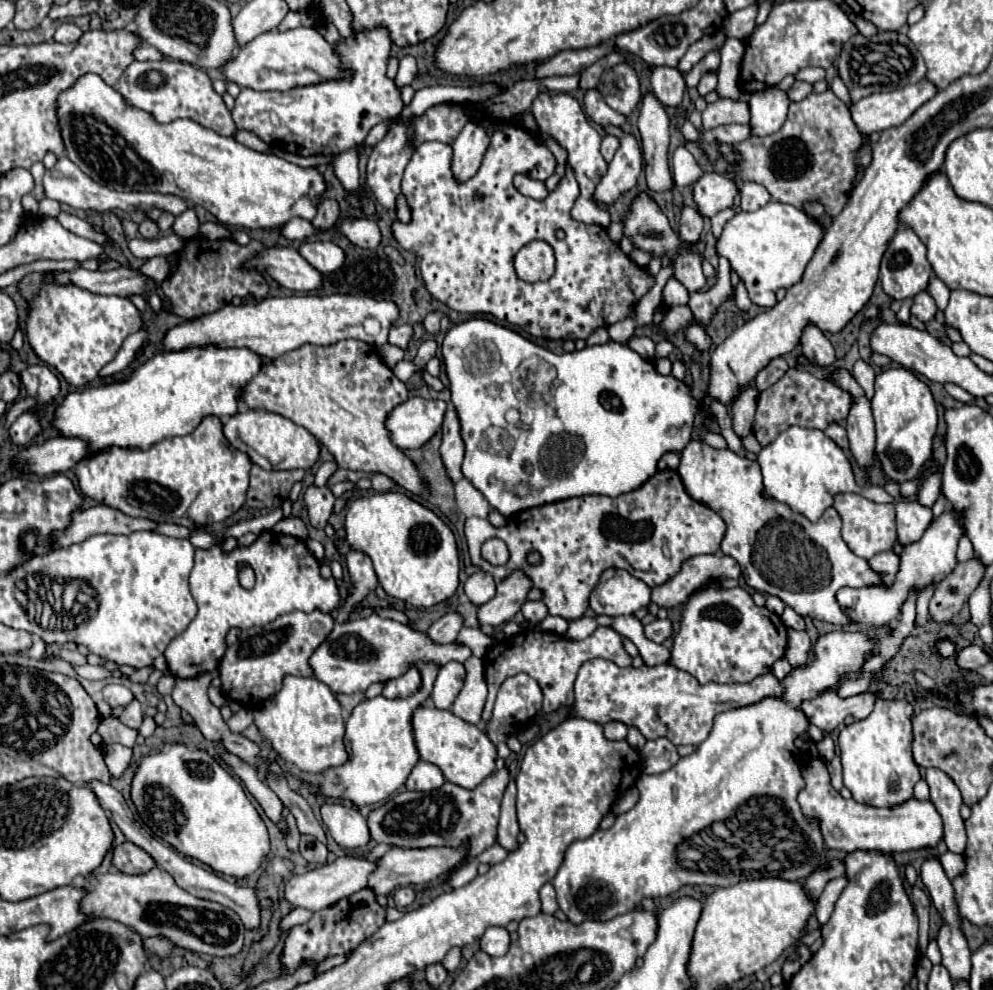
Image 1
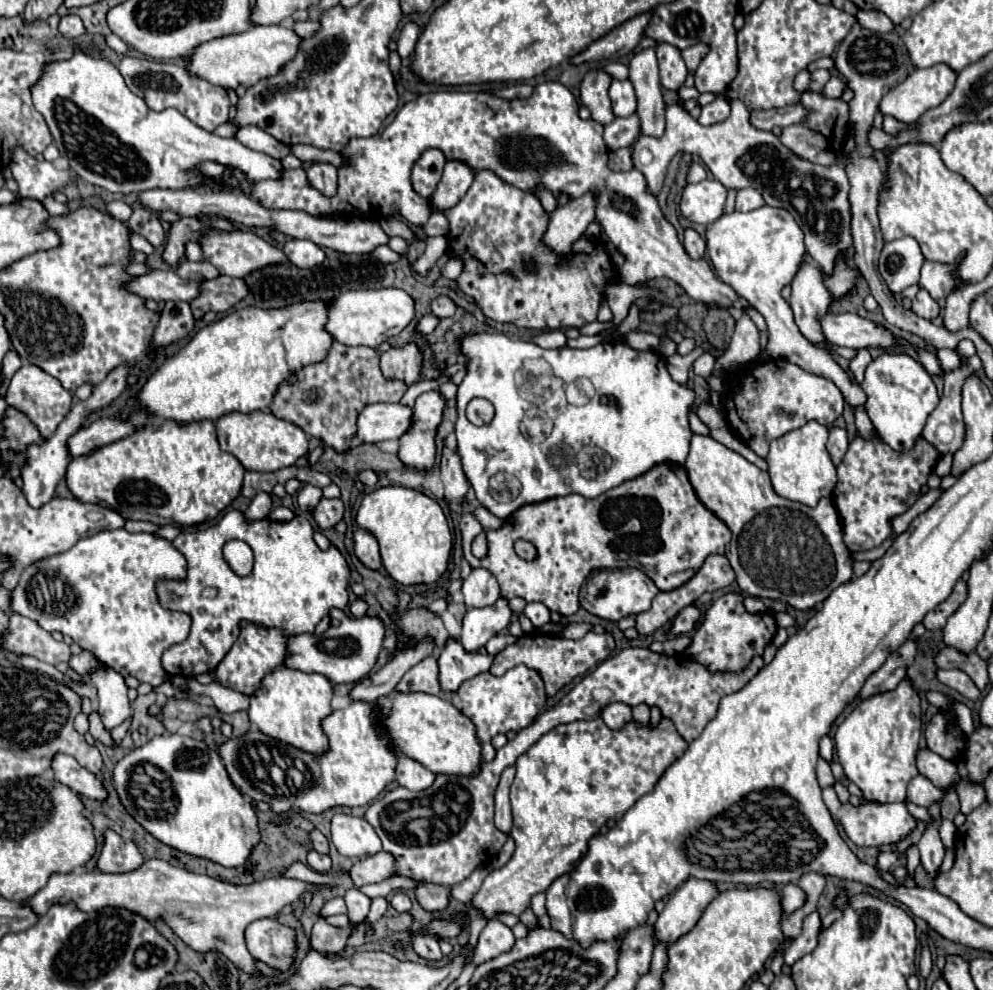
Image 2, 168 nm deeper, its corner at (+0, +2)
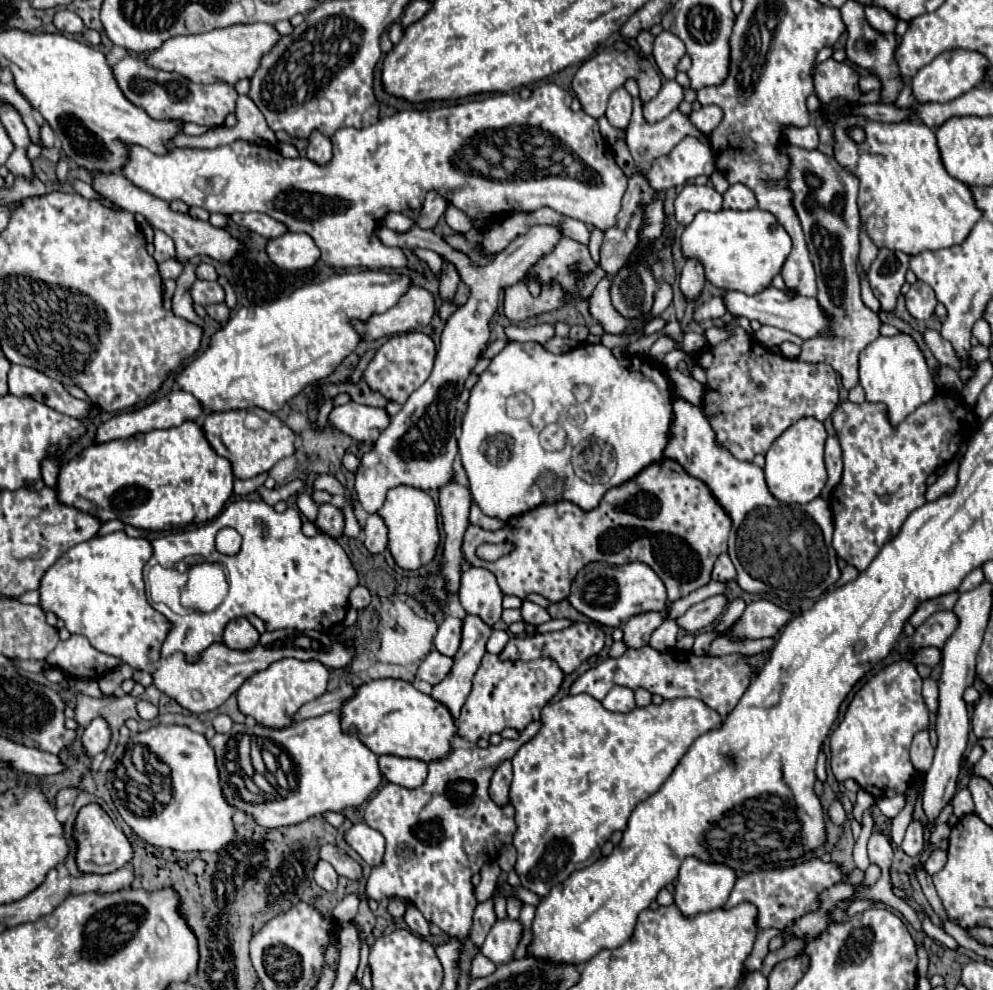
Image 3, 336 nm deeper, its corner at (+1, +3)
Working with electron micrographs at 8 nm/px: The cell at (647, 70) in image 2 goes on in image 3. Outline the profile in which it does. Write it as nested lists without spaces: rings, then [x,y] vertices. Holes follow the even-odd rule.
[[[650,30],[640,32],[640,34],[636,36],[636,40],[638,40],[638,46],[640,46],[640,50],[642,50],[642,56],[648,58],[648,56],[652,54],[652,42],[654,42],[654,36],[650,34]]]

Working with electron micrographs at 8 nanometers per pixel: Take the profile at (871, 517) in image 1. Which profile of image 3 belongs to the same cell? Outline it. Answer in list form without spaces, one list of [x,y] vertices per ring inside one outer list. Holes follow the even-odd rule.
[[[938,388],[936,396],[930,402],[922,404],[916,412],[906,416],[898,426],[890,424],[884,404],[872,404],[872,402],[854,404],[850,400],[840,402],[836,406],[836,410],[832,412],[830,420],[832,420],[832,426],[840,440],[842,460],[844,460],[842,480],[830,496],[830,506],[832,506],[832,516],[834,516],[832,546],[838,554],[838,558],[842,558],[846,564],[850,564],[862,572],[870,566],[870,562],[876,558],[880,548],[900,532],[908,514],[926,502],[926,498],[924,498],[926,478],[940,466],[946,466],[958,454],[962,442],[970,440],[972,432],[976,430],[976,426],[974,426],[976,412],[974,412],[974,408],[966,406],[950,390]]]

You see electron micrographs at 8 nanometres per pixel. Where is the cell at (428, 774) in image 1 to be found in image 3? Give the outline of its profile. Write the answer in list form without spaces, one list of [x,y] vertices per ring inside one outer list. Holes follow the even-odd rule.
[[[382,754],[378,756],[378,764],[388,782],[400,784],[404,788],[422,786],[428,774],[428,764],[416,758],[400,758],[392,754]]]

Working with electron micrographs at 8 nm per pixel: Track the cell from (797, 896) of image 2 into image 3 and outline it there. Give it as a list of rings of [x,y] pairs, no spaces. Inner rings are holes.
[[[774,928],[762,930],[762,932],[758,934],[756,944],[754,944],[754,948],[752,948],[752,952],[750,952],[748,960],[744,962],[744,974],[748,974],[748,972],[752,972],[752,970],[758,970],[758,968],[760,968],[760,964],[762,964],[764,956],[768,954],[768,942],[770,942],[770,938],[774,938],[774,936],[778,936],[778,934],[780,934],[780,932],[778,932],[778,930],[774,930]]]

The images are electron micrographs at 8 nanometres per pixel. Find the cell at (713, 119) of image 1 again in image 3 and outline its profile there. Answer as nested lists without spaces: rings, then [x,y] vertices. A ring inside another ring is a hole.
[[[702,106],[698,112],[692,112],[688,118],[694,124],[694,128],[698,128],[704,134],[710,134],[722,120],[722,110],[718,106]]]

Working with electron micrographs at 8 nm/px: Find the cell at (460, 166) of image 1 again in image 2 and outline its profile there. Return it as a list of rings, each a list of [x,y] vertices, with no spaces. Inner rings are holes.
[[[447,161],[443,177],[437,185],[437,191],[433,193],[433,205],[437,209],[449,209],[453,207],[471,187],[473,183],[473,169],[465,165],[465,161]]]

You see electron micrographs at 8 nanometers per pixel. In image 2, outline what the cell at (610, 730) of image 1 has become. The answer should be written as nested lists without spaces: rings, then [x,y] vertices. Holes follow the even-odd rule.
[[[611,703],[603,709],[601,719],[609,729],[623,729],[623,725],[631,721],[631,707],[623,703]]]

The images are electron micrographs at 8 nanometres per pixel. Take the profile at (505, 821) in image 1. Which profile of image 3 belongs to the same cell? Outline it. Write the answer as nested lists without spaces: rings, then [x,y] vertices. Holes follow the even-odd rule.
[[[510,760],[502,762],[492,780],[490,780],[490,798],[498,804],[498,806],[504,806],[508,804],[508,792],[510,792],[510,784],[512,784],[512,764]]]

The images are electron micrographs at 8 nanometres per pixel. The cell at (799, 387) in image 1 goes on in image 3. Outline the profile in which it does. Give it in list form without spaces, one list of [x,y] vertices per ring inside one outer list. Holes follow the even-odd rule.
[[[736,326],[732,334],[718,342],[716,346],[706,346],[694,362],[706,372],[706,390],[702,398],[702,412],[708,418],[718,446],[726,448],[738,460],[752,460],[756,454],[766,454],[770,444],[794,422],[804,416],[814,416],[816,420],[824,422],[832,410],[838,406],[838,376],[832,366],[828,364],[804,364],[782,354],[776,354],[754,340],[752,334]]]

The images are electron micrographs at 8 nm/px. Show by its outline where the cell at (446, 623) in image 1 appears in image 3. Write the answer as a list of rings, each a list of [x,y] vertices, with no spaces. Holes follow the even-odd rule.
[[[344,686],[340,690],[334,690],[334,692],[326,692],[322,694],[320,698],[312,700],[312,702],[306,702],[298,708],[296,716],[292,716],[294,722],[300,722],[300,720],[306,720],[306,718],[314,718],[314,716],[322,716],[326,712],[338,712],[342,708],[342,702],[350,696],[354,696],[354,690],[356,686]]]

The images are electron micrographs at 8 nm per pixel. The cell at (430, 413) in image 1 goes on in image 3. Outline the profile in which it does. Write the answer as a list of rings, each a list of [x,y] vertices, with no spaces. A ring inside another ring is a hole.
[[[348,402],[344,406],[334,406],[328,420],[334,428],[338,428],[342,434],[348,434],[356,442],[372,444],[372,440],[376,440],[380,432],[388,426],[390,416],[384,408]]]

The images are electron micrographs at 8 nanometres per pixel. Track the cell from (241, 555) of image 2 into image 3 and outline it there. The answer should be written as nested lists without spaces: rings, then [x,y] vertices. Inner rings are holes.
[[[222,528],[216,534],[216,550],[220,554],[236,554],[240,550],[240,534],[234,528]]]

